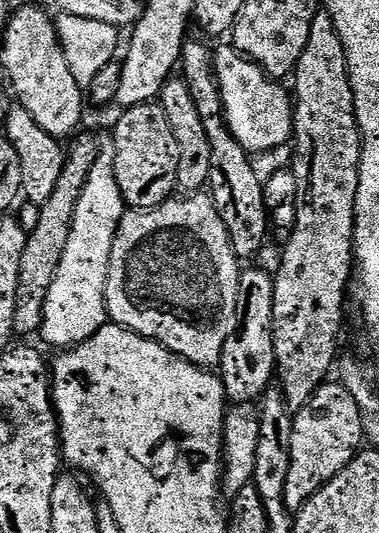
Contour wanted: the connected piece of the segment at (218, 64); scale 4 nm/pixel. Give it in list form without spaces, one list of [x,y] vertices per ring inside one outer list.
[[[221,44],[225,45],[216,46],[216,48],[213,49],[213,70],[217,76],[219,91],[223,99],[225,122],[231,131],[231,135],[235,135],[235,139],[239,139],[239,143],[251,155],[269,153],[272,149],[279,148],[280,145],[288,146],[293,139],[293,106],[295,104],[290,90],[288,93],[288,91],[281,86],[284,84],[282,84],[280,80],[268,77],[254,61],[249,60],[249,58],[243,54],[237,52],[232,44]]]

